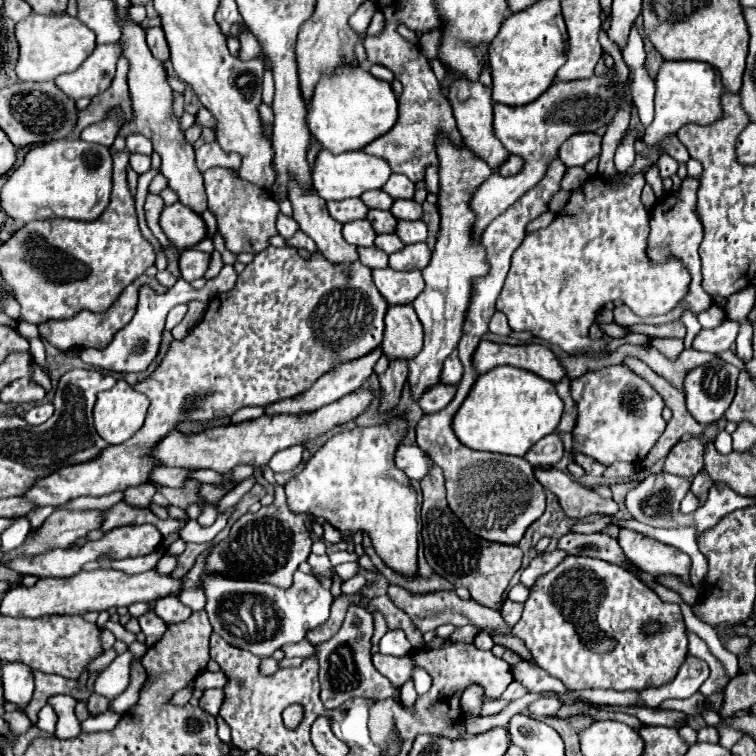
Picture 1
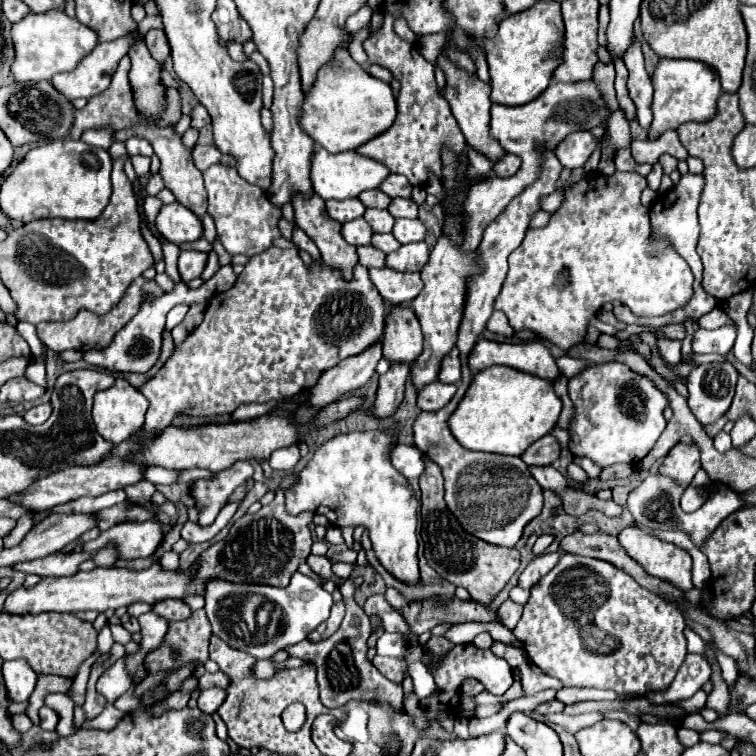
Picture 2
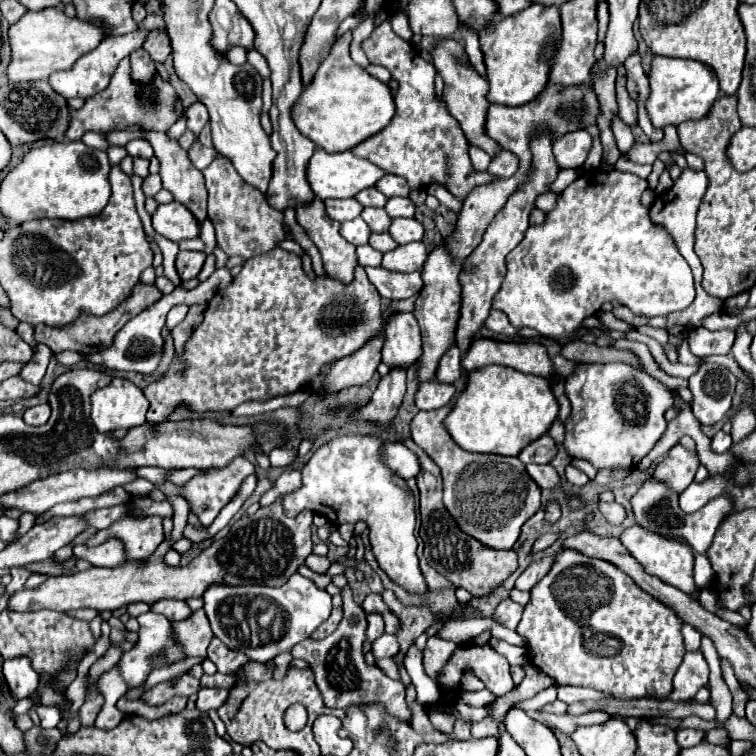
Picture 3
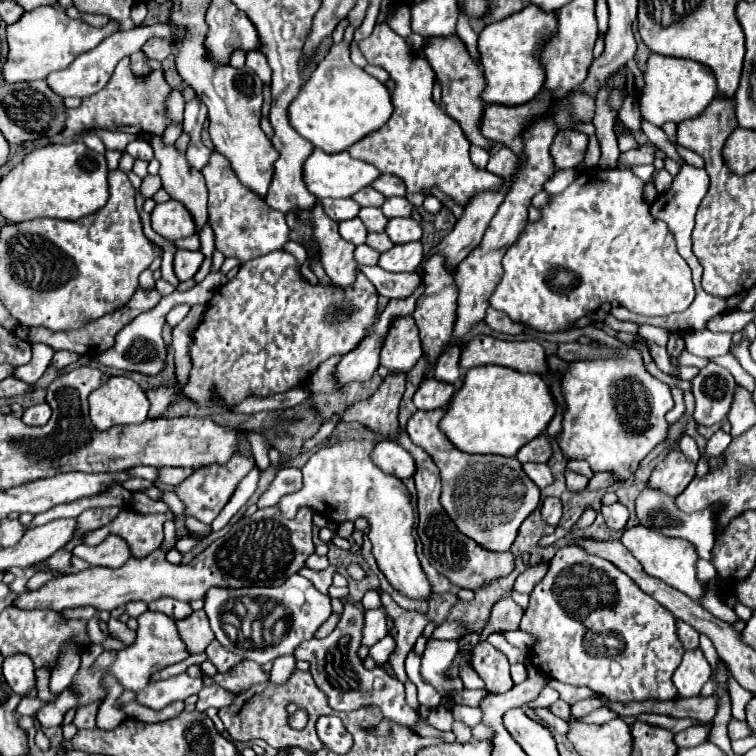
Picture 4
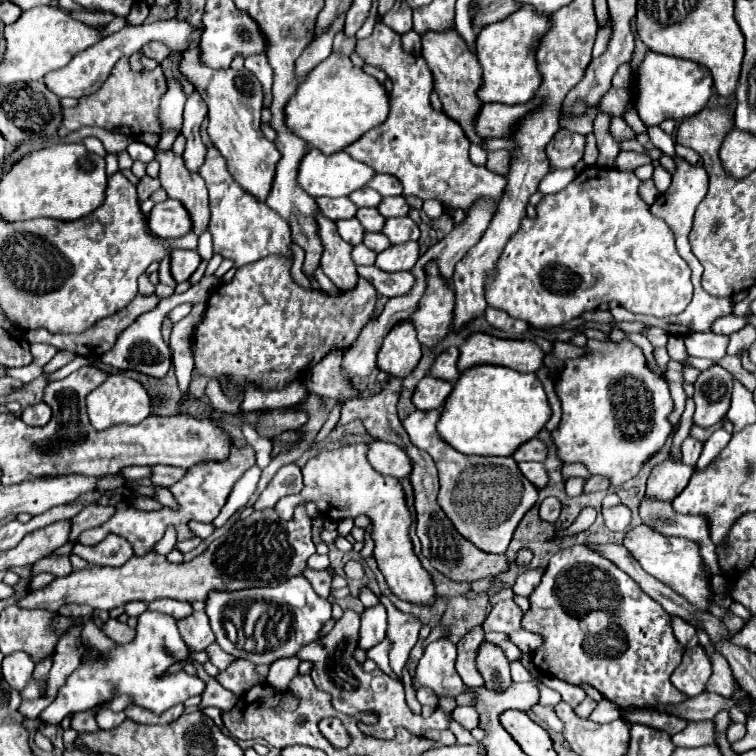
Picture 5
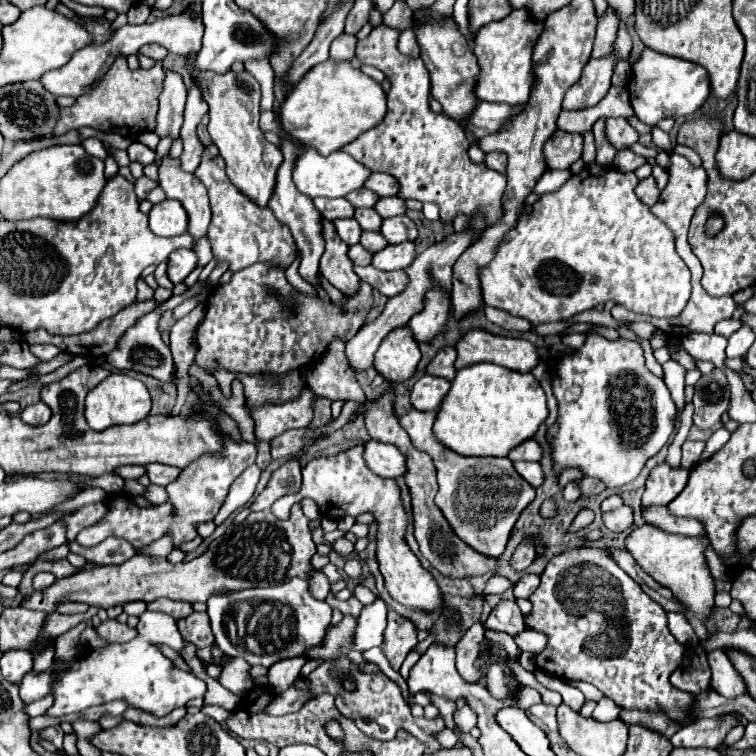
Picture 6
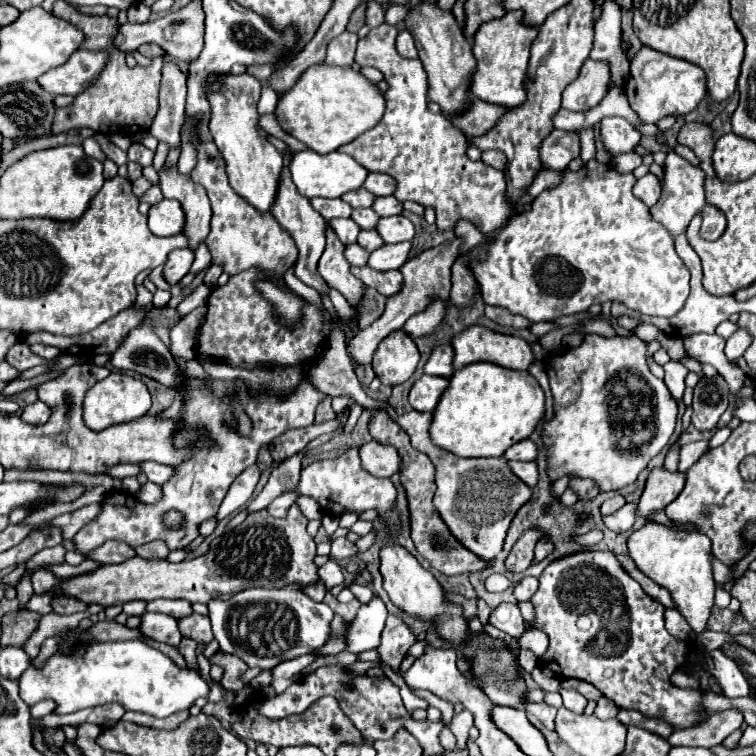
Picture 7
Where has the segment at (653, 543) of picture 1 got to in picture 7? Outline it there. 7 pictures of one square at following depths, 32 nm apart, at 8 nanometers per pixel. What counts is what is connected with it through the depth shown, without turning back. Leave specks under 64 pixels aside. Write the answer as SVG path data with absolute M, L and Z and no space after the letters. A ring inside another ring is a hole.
M646 522L640 530L634 530L628 538L628 552L636 566L650 576L656 584L670 590L678 612L688 620L696 634L706 630L710 608L714 606L714 578L710 566L710 538L704 534L674 532L662 524Z

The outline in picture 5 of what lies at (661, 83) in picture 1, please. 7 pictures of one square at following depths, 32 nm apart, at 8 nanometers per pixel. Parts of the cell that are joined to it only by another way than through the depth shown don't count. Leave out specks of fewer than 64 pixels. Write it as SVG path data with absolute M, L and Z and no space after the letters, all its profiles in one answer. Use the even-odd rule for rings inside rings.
M648 52L638 68L638 88L636 88L636 108L644 124L662 124L664 120L684 120L698 114L714 94L714 80L708 68L674 56L664 56Z

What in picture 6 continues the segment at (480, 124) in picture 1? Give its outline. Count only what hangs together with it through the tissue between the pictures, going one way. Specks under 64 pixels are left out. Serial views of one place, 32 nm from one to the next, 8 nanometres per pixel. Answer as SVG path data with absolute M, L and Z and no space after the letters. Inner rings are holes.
M444 20L440 24L424 24L422 28L416 28L414 24L412 28L418 36L422 60L430 72L432 96L442 104L446 116L464 124L464 120L468 120L468 114L472 114L472 108L476 108L478 104L474 96L474 88L478 82L478 72L480 72L478 60L468 40L458 32L454 20Z

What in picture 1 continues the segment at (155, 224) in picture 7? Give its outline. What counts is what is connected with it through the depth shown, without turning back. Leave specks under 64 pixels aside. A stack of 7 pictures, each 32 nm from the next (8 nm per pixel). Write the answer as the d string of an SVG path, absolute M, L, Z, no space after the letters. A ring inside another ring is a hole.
M180 202L162 210L160 226L180 252L194 248L202 238L206 238L206 222L202 216Z

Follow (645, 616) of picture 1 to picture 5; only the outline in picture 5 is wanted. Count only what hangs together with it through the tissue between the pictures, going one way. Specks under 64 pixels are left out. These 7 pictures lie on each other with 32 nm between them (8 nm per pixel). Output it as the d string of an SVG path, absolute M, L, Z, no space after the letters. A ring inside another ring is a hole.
M576 544L564 548L550 558L546 574L538 588L530 594L530 610L522 618L522 628L544 636L544 642L532 654L532 662L544 674L552 674L558 680L580 686L588 684L596 688L604 698L618 706L658 706L658 704L678 704L686 700L672 682L670 676L678 668L684 648L672 632L672 616L640 590L640 586L630 580L616 564L592 552L588 546Z

